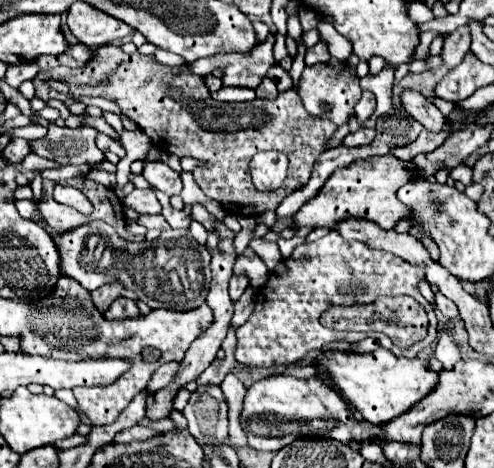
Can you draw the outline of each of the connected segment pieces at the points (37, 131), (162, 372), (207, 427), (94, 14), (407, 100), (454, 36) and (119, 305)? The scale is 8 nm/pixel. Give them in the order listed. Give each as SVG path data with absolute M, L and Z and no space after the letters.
M30 124L24 127L19 127L7 133L11 139L20 137L26 140L41 139L44 138L46 134L47 128L38 124Z
M171 362L171 364L163 364L161 368L157 368L155 374L147 382L147 390L151 394L155 394L159 388L165 388L173 380L173 374L177 372L177 366L179 366L177 362Z
M201 386L193 392L183 416L199 444L219 444L227 438L227 404L219 386Z
M75 2L69 8L67 26L69 26L71 34L89 48L99 48L99 46L111 44L115 40L125 38L131 32L131 28L125 22L121 22L101 10L95 10L93 6L89 6L85 2Z
M403 90L403 94L401 94L401 106L417 122L421 122L425 130L429 130L429 132L445 132L445 130L449 130L447 118L437 110L437 106L433 102L429 102L419 92L415 92L415 90Z
M461 26L457 28L455 32L451 32L447 38L445 38L445 46L443 46L443 64L447 68L455 68L457 64L463 62L465 54L469 52L471 48L471 30L469 26Z
M117 298L109 310L105 312L105 318L107 320L121 320L121 318L137 318L139 314L139 308L135 304L135 300L129 300L129 298Z

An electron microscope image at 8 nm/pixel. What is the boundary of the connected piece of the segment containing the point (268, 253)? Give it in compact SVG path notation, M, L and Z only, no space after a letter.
M257 238L257 240L251 242L249 246L251 246L253 252L257 252L257 254L263 258L263 262L265 262L269 268L273 268L273 266L281 260L281 252L279 252L277 242L271 242L271 240L265 240L265 238Z

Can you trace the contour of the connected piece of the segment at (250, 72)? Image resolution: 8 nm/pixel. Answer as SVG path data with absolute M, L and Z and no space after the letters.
M269 34L265 42L253 48L253 54L217 54L195 60L191 64L191 72L201 76L211 74L211 70L223 70L223 86L241 86L241 88L257 88L265 78L267 70L273 66L273 44L275 34Z

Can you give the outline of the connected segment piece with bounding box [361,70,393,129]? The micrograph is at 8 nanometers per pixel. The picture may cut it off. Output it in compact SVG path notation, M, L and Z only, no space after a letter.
M381 70L379 74L367 74L361 78L361 88L369 90L377 98L377 110L371 117L362 124L364 128L374 129L377 119L385 112L391 110L391 90L393 90L393 72L391 70Z

